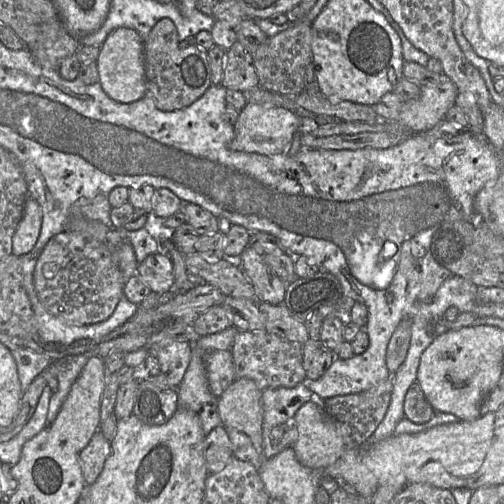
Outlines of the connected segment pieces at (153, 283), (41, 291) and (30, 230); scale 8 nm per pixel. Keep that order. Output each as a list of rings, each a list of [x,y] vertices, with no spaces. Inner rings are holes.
[[[161,249],[138,264],[135,275],[157,294],[168,293],[173,288],[173,264]]]
[[[65,230],[59,234],[53,236],[45,245],[44,249],[42,250],[34,269],[33,273],[33,281],[34,287],[37,292],[38,298],[44,308],[51,314],[61,318],[62,320],[74,324],[74,325],[89,325],[89,324],[96,324],[102,321],[107,320],[114,312],[117,304],[119,303],[120,299],[124,296],[123,289],[124,289],[124,280],[122,273],[117,264],[117,251],[112,253],[112,251],[107,247],[107,245],[103,242],[99,242],[93,239],[87,239],[81,233],[73,231],[73,230]]]
[[[29,196],[24,206],[22,219],[13,236],[12,253],[23,256],[35,246],[42,224],[42,209],[38,202]]]

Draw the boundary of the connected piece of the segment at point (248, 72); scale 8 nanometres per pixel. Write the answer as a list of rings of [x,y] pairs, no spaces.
[[[238,40],[226,51],[221,85],[225,89],[240,92],[260,88],[252,54],[247,52]]]

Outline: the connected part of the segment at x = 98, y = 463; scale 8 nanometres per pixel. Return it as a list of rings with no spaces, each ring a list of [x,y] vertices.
[[[98,430],[80,453],[83,477],[87,486],[92,485],[98,479],[110,453],[111,442]]]

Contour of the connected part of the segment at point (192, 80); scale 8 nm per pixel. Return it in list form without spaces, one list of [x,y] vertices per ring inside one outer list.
[[[160,19],[144,41],[146,95],[156,108],[171,112],[186,108],[200,98],[212,85],[207,51],[198,45],[181,49],[177,28],[168,19]]]

